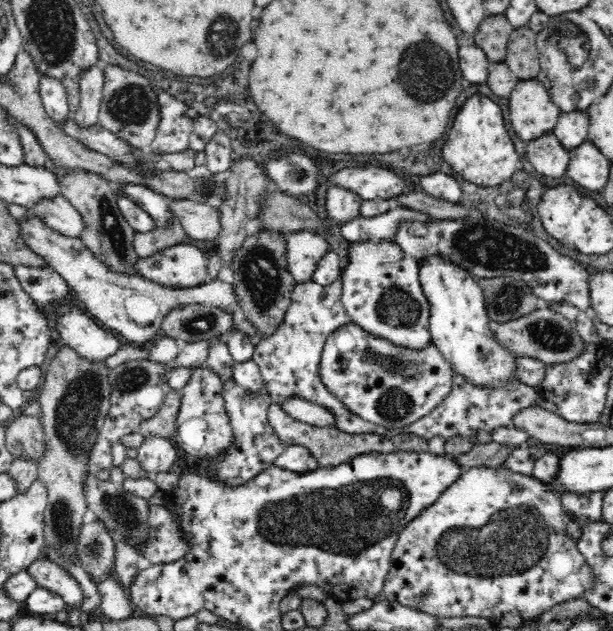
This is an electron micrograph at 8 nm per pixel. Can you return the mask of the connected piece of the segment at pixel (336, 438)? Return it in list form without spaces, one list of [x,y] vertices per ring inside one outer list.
[[[270,404],[268,409],[269,424],[273,427],[275,434],[281,438],[281,442],[287,446],[305,447],[319,463],[320,468],[337,466],[342,462],[351,462],[359,455],[369,455],[369,453],[396,452],[394,444],[386,436],[373,433],[347,434],[333,426],[317,427],[293,419],[280,405]]]

